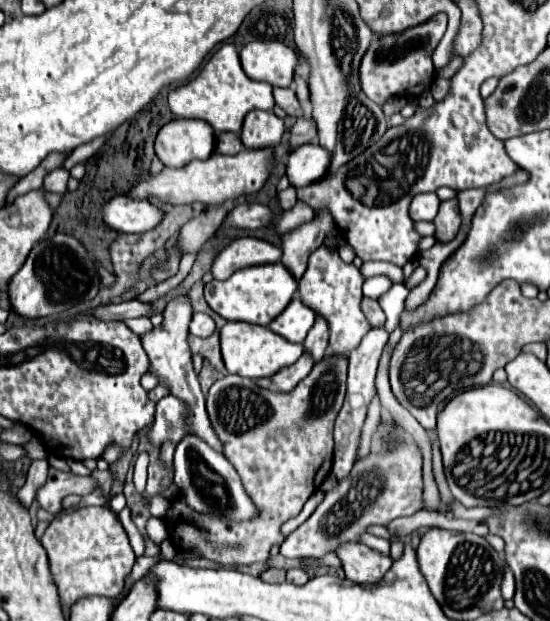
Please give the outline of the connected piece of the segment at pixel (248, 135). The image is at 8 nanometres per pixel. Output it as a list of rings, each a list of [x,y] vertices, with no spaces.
[[[252,110],[244,118],[240,140],[250,150],[268,148],[280,144],[282,134],[284,134],[284,120],[280,120],[274,112]]]

